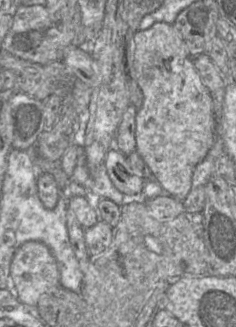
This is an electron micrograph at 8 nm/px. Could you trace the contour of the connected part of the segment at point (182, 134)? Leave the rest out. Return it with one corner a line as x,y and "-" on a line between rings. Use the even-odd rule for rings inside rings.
158,22
134,34
132,66
143,95
143,105
136,112
135,151
163,190
183,201
190,191
194,168
216,137
212,98
172,24

